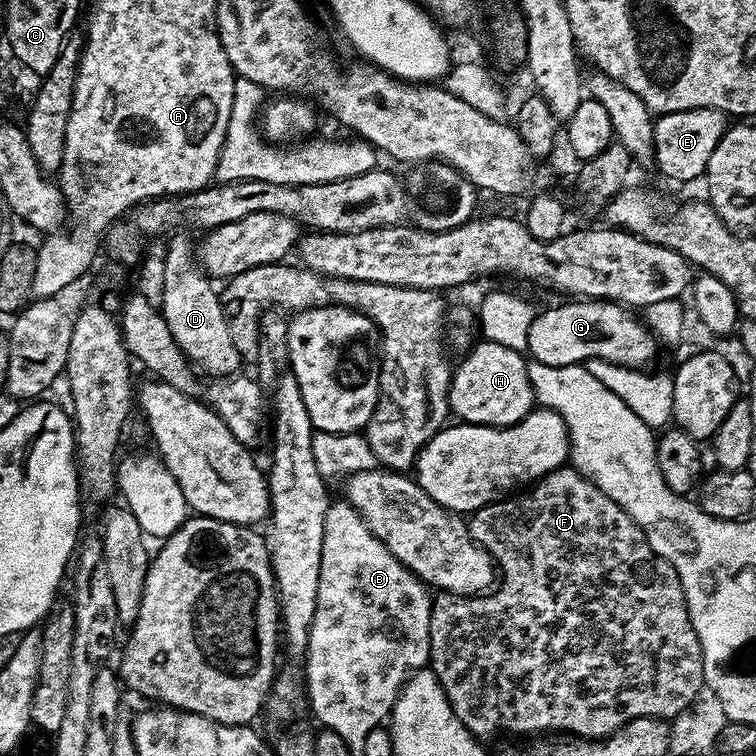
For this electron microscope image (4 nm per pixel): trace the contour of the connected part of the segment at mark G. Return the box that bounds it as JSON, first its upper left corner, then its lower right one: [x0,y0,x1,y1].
[527,298,657,366]

